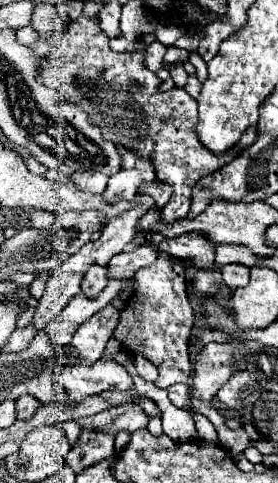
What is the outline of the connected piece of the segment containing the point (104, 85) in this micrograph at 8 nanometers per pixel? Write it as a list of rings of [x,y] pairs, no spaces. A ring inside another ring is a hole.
[[[79,17],[69,23],[65,33],[41,37],[53,43],[53,51],[47,55],[47,61],[41,69],[43,85],[55,91],[63,91],[67,99],[75,99],[85,111],[89,111],[91,121],[111,139],[117,147],[127,147],[141,157],[153,161],[157,177],[169,183],[175,193],[173,199],[161,209],[161,221],[171,225],[177,219],[183,219],[191,205],[191,187],[203,177],[225,163],[235,159],[243,147],[235,145],[223,155],[215,155],[199,143],[197,135],[197,101],[185,91],[173,87],[171,91],[159,91],[159,77],[143,65],[145,49],[137,53],[113,53],[109,49],[109,39],[99,31],[95,19]]]

